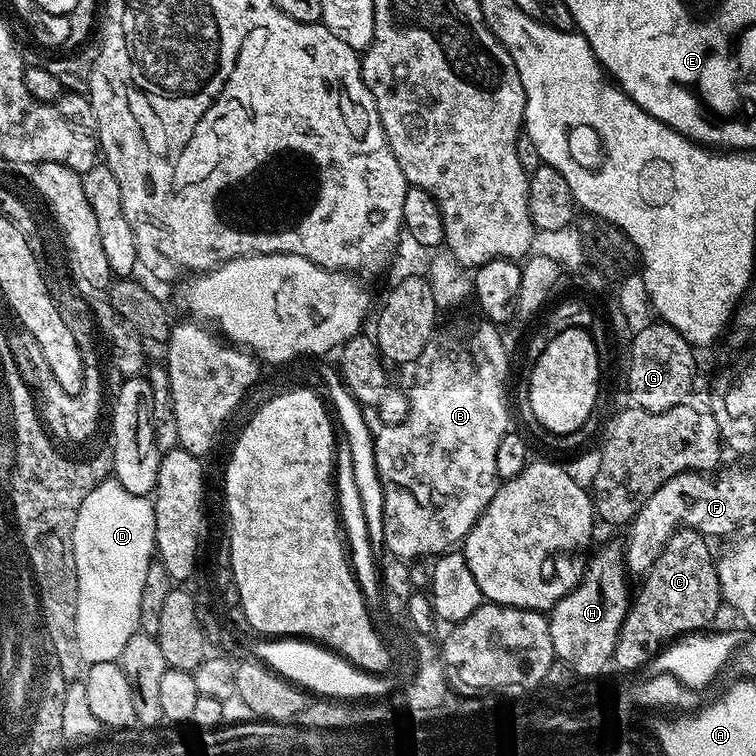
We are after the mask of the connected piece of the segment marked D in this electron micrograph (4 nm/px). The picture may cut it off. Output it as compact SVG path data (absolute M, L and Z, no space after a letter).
M115 478L103 480L94 491L100 496L100 510L92 510L94 516L86 516L78 510L78 522L74 522L74 553L79 561L80 572L92 574L92 614L78 614L78 654L85 665L98 662L119 661L126 642L140 627L140 603L142 582L146 582L146 570L154 562L156 550L156 510L148 496L130 494Z

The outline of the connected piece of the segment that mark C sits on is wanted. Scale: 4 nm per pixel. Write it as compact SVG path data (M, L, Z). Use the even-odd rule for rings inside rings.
M677 528L676 533L664 543L662 554L652 563L652 569L643 577L640 593L635 593L618 642L614 646L612 664L623 673L648 663L669 642L692 633L703 633L708 623L722 609L720 583L716 569L717 557L712 556L709 537L698 530Z

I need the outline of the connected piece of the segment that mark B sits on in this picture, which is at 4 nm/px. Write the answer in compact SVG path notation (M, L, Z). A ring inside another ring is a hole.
M475 319L437 327L426 342L426 350L416 359L412 385L407 385L410 410L406 418L398 426L381 427L374 436L374 458L384 491L384 548L398 560L416 562L419 556L435 558L455 549L484 513L498 487L498 442L510 431L508 404L504 401L508 352L500 337L501 329L490 320Z

